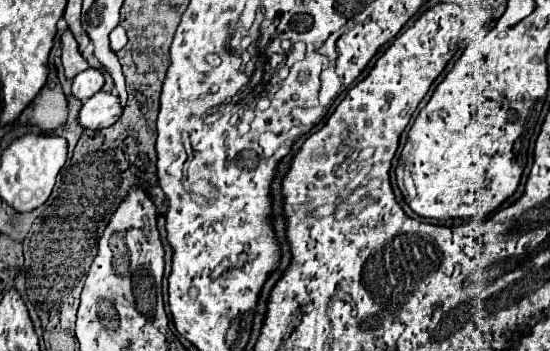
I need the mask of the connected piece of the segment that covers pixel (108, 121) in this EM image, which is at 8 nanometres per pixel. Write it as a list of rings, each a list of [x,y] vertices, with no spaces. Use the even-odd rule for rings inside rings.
[[[99,90],[95,96],[83,102],[79,112],[79,124],[89,130],[101,130],[119,120],[123,114],[123,106],[115,94],[107,94]]]

